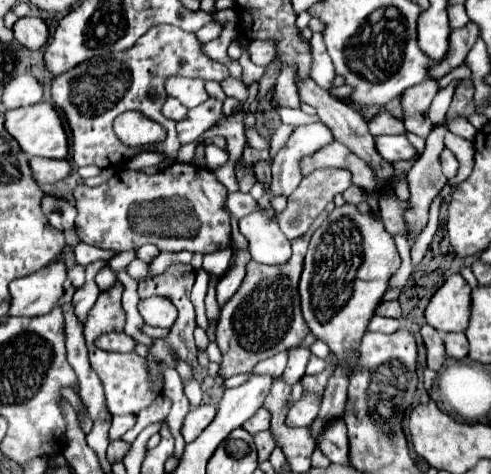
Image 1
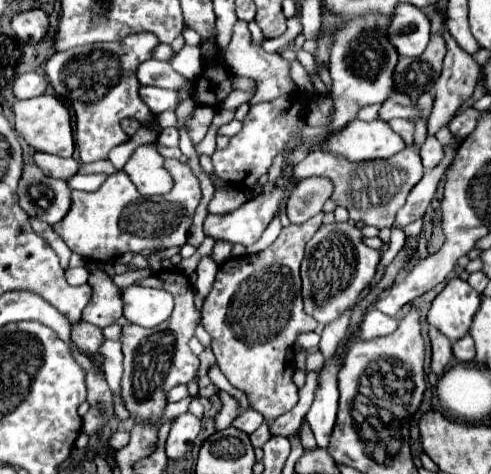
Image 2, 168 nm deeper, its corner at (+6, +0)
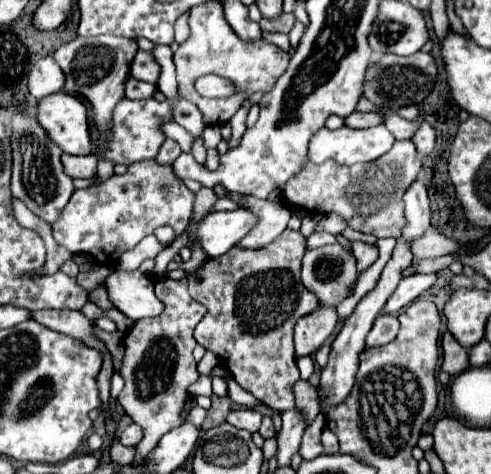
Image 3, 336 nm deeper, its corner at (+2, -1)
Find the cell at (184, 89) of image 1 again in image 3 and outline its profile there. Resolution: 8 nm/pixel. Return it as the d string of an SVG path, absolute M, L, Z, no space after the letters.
M138 51L130 69L130 75L134 79L146 81L146 83L158 83L160 77L160 65L156 63L154 55L146 53L146 51Z

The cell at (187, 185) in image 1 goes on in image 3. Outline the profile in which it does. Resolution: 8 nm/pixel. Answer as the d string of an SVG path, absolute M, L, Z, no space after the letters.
M150 159L144 161L142 169L136 169L134 163L124 175L112 175L96 187L74 191L60 219L52 223L52 233L56 243L72 255L88 255L98 265L112 265L124 251L136 247L162 225L170 225L176 235L182 235L192 215L192 203L194 193L176 177L172 165L164 167Z

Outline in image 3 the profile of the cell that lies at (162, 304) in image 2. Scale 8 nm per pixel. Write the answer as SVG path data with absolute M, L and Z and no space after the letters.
M114 271L104 281L108 297L128 319L158 317L164 303L154 295L154 281L142 271Z

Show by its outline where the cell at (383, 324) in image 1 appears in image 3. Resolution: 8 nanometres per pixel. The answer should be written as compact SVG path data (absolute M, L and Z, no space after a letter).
M382 313L382 315L376 319L372 331L368 333L366 345L368 345L368 347L384 345L384 343L388 343L388 341L394 339L394 335L396 335L398 329L400 329L400 321L398 321L398 317L396 317L396 315Z

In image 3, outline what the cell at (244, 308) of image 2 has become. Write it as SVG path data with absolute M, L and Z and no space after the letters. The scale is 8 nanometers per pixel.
M284 229L284 231L282 231L272 243L268 243L266 247L262 247L262 249L238 249L238 247L232 247L232 249L230 249L228 253L224 253L222 257L208 259L194 275L188 277L192 299L196 299L198 303L202 303L202 305L206 307L206 311L208 311L208 313L204 315L204 319L196 325L196 331L194 331L196 341L198 341L200 345L204 345L208 351L216 353L218 361L232 373L232 377L236 379L236 383L238 383L242 389L246 389L248 393L252 393L256 399L260 399L262 403L266 403L266 405L272 407L272 409L294 409L294 391L292 391L292 387L294 387L294 383L300 379L300 373L298 373L298 367L296 367L294 341L292 341L292 339L294 339L294 325L296 325L296 319L302 319L304 315L310 315L310 313L316 311L316 307L320 305L318 299L316 299L316 295L310 293L310 291L302 285L302 281L300 281L300 261L302 261L302 257L304 257L304 253L306 253L306 237L304 237L300 231Z

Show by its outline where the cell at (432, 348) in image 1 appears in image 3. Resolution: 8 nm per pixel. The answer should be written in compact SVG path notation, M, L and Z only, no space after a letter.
M446 331L442 335L442 371L450 373L450 375L458 375L462 371L468 369L468 351Z

